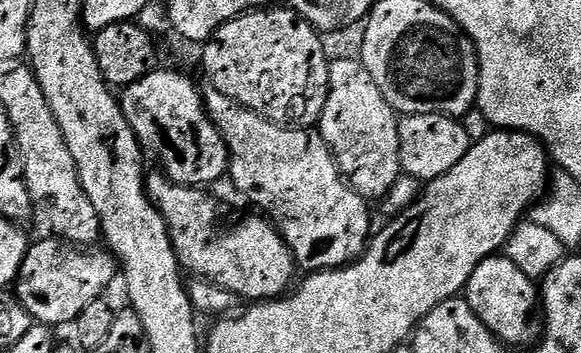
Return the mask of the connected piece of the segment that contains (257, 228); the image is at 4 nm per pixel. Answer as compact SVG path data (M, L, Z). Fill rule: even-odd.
M155 171L146 176L148 197L164 216L185 273L193 272L193 277L214 282L244 302L275 300L293 287L298 265L283 234L271 220L255 214L249 220L238 221L233 228L220 228L220 208L208 193L211 191L191 184L176 184L163 171Z

